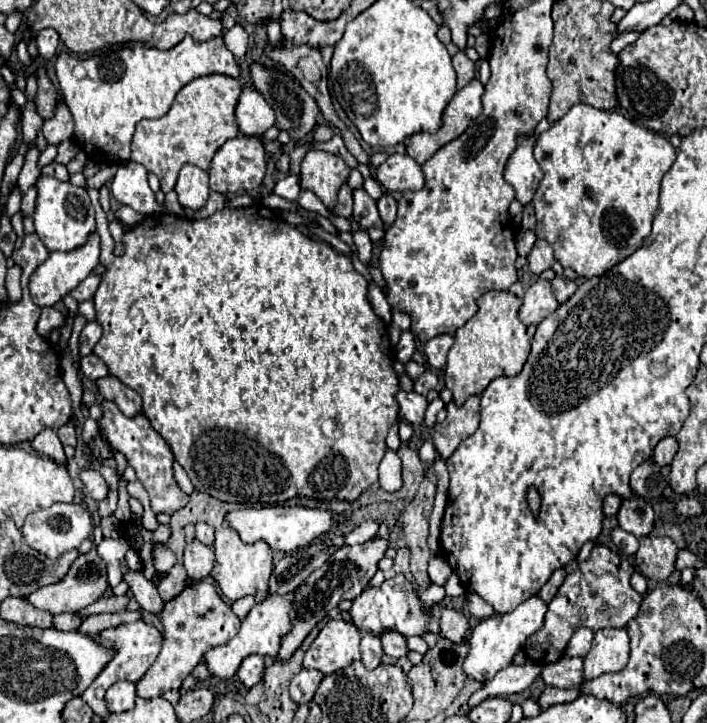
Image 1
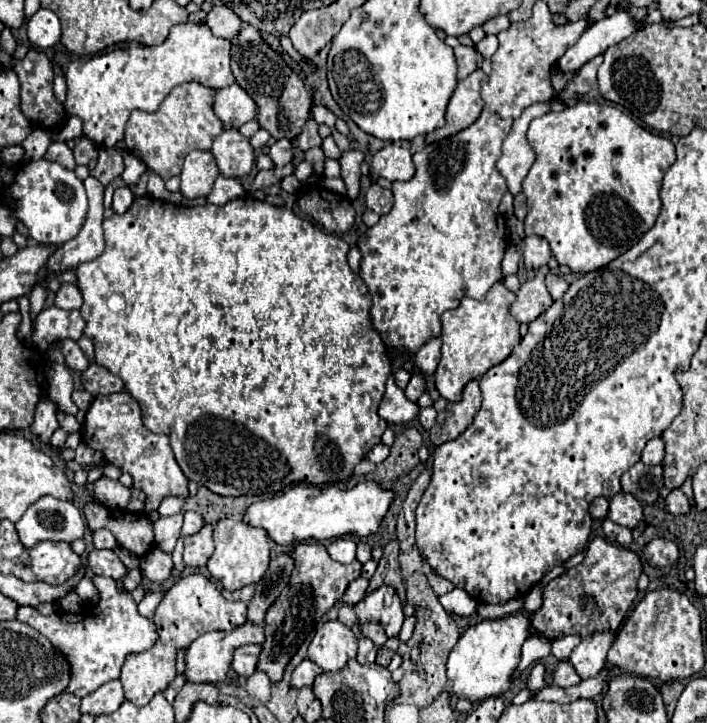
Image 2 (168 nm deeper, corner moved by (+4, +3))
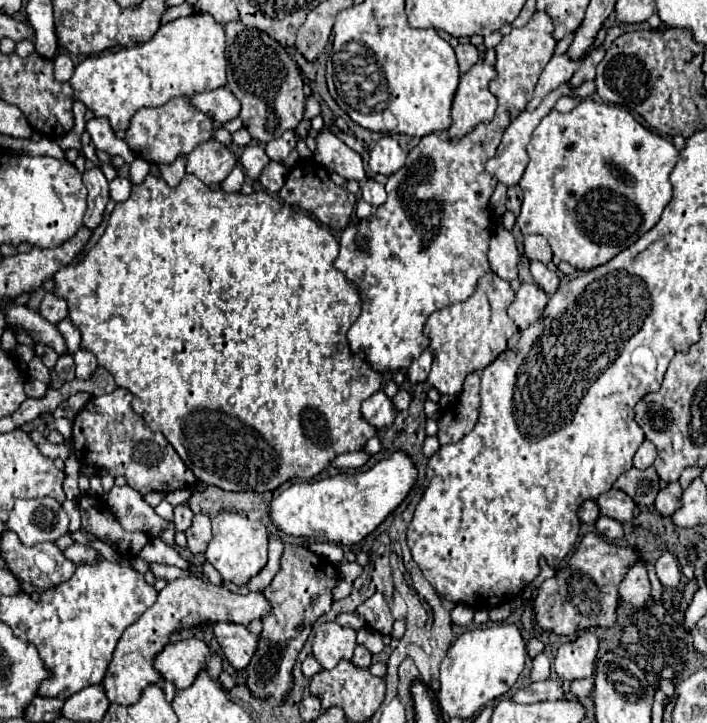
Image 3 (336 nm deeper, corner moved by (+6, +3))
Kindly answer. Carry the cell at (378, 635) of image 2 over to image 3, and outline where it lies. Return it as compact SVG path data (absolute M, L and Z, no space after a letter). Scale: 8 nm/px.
M347 612L347 614L339 614L337 616L337 620L335 620L339 626L345 626L345 628L353 628L353 630L361 630L363 626L365 626L365 620L359 616L359 614L355 614L355 612Z

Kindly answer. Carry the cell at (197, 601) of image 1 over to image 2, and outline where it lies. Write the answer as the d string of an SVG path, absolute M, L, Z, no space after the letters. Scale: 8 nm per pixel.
M189 574L183 576L179 582L175 582L169 592L163 596L161 604L155 610L153 624L157 628L157 644L153 648L127 656L125 664L121 668L121 684L125 698L137 706L145 706L155 692L165 690L173 678L175 678L175 656L179 648L187 648L197 636L213 632L213 630L225 630L231 632L247 622L247 604L245 602L231 602L225 600L219 592L219 588L207 580L203 574Z

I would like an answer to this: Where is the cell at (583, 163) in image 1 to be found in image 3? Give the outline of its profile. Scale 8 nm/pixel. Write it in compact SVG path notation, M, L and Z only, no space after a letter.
M585 98L581 100L571 112L567 114L561 114L557 110L551 110L541 122L539 126L535 128L529 144L527 144L527 154L529 154L529 164L527 164L527 170L519 182L525 198L523 198L523 206L521 206L521 214L517 216L517 226L521 228L521 232L527 236L527 234L541 234L549 240L551 244L551 250L553 254L563 260L563 262L569 262L571 266L575 266L577 270L593 270L605 262L609 262L611 258L615 258L619 252L623 252L625 248L629 248L631 244L635 244L645 232L649 232L661 218L661 212L663 208L669 204L671 200L671 184L669 184L669 174L671 170L675 168L675 162L677 162L677 148L673 146L673 142L649 132L647 128L643 128L631 113L623 106L613 105L603 101L595 101L593 98Z

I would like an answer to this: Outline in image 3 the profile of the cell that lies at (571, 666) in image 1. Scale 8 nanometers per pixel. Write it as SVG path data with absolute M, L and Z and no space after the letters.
M573 680L571 682L571 692L577 694L579 698L589 696L591 694L591 688L593 688L593 680Z

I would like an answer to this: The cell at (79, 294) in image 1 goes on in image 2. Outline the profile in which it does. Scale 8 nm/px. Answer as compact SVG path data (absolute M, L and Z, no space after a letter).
M61 284L59 292L55 294L55 306L63 310L77 310L81 308L83 298L77 284Z

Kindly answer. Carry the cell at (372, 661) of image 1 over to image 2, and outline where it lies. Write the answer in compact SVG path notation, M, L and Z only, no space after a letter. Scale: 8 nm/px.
M359 638L359 654L357 654L357 662L359 664L373 664L375 662L375 644L369 638Z

